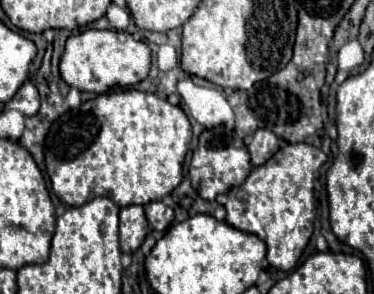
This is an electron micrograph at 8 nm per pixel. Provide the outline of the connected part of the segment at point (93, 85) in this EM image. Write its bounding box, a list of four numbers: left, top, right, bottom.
[60,29,150,93]

